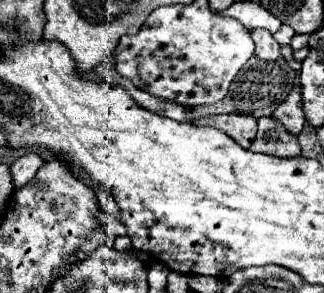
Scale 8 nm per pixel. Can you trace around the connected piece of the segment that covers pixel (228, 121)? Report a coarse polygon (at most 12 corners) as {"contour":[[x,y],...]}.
{"contour":[[243,114],[205,116],[197,126],[219,128],[241,148],[257,134],[257,120]]}

